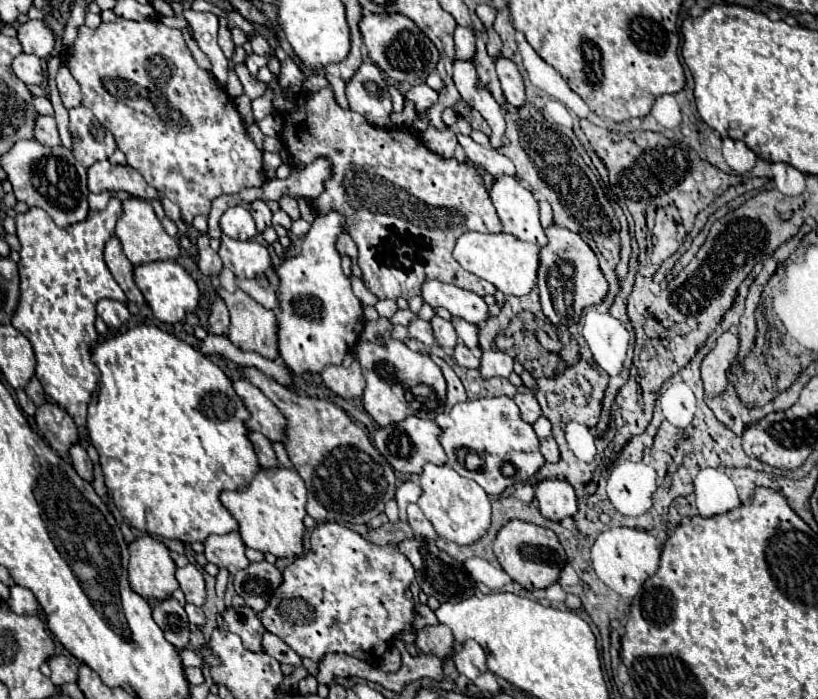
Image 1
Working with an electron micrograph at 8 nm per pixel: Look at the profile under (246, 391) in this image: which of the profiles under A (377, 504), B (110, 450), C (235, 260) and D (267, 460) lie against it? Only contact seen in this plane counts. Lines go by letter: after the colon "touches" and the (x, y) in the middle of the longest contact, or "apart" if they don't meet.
A: touches (272, 402)
B: touches (244, 406)
C: apart
D: touches (262, 434)

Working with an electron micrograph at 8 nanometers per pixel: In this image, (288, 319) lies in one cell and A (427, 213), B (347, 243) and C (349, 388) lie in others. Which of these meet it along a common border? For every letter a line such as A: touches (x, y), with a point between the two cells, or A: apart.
A: touches (336, 212)
B: touches (335, 242)
C: touches (331, 364)

